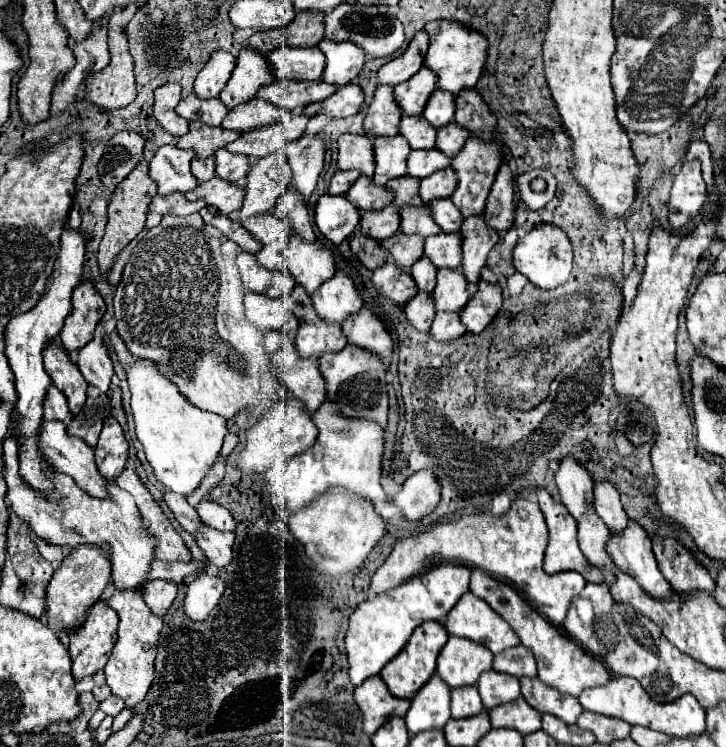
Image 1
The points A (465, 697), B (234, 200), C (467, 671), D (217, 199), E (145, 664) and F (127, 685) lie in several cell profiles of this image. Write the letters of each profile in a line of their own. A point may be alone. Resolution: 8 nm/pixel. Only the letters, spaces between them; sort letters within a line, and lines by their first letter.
A
B D
C
E F

